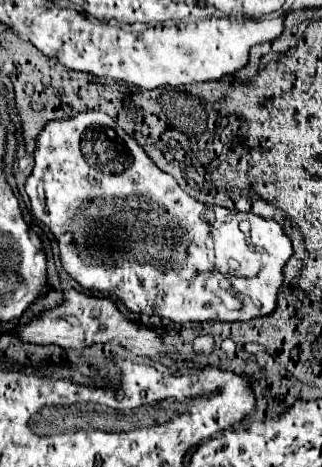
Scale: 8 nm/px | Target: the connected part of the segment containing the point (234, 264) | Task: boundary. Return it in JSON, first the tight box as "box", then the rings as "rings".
{"box":[25,112,293,324],"rings":[[[83,112],[69,120],[53,120],[41,130],[37,136],[37,152],[35,152],[35,168],[33,174],[25,182],[27,196],[31,200],[31,208],[37,220],[47,224],[51,232],[55,234],[59,242],[59,254],[63,268],[71,274],[73,280],[77,280],[85,290],[93,290],[105,296],[117,296],[123,300],[123,304],[135,312],[135,314],[147,314],[147,316],[161,316],[169,318],[173,322],[185,324],[185,322],[207,322],[207,320],[221,320],[221,322],[235,322],[235,320],[251,320],[257,316],[269,316],[277,308],[277,292],[283,284],[283,266],[293,254],[291,240],[283,232],[283,228],[275,220],[265,220],[253,212],[239,212],[239,210],[227,210],[221,206],[209,206],[203,202],[197,202],[187,192],[179,188],[179,184],[159,170],[155,162],[145,154],[145,150],[129,136],[123,128],[115,124],[111,116],[105,112]]]}

